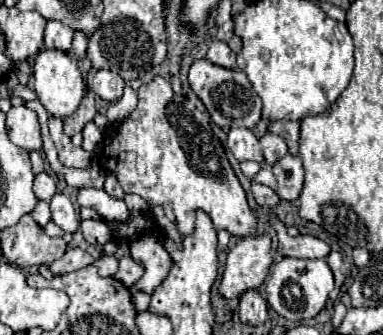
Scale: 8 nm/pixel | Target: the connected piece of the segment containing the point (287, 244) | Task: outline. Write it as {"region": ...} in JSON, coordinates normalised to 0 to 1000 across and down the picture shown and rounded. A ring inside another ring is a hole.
{"region":[[[718,645],[708,651],[708,669],[728,704],[728,734],[723,734],[723,752],[734,764],[760,764],[760,770],[807,770],[807,776],[822,776],[822,770],[849,770],[859,758],[859,734],[822,710],[822,704],[775,704],[775,710],[760,710],[749,693],[744,693],[744,675],[739,663]]]}

